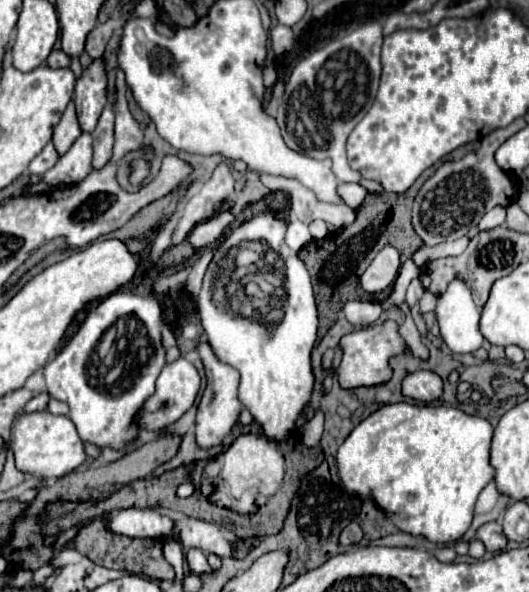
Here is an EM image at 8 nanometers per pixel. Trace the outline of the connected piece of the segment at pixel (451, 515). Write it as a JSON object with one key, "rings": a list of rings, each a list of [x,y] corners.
{"rings":[[[414,403],[382,405],[366,417],[338,449],[338,473],[346,489],[372,495],[378,505],[388,505],[390,521],[404,533],[426,537],[432,543],[456,543],[468,531],[478,493],[494,479],[490,465],[492,425],[482,417],[466,415],[456,407],[432,407]]]}

